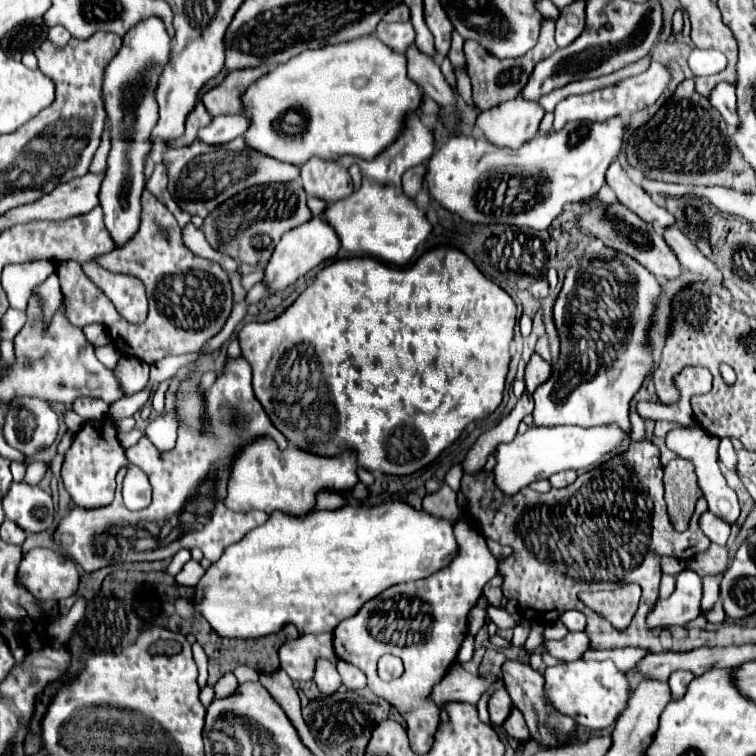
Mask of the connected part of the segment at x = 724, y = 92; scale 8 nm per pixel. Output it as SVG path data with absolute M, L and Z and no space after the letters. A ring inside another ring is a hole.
M716 84L710 92L710 104L726 118L730 128L738 126L738 118L736 118L736 94L734 94L734 86L732 84Z

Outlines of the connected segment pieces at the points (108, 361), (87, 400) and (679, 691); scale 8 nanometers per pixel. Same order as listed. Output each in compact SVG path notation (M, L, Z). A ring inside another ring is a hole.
M108 342L106 346L98 346L98 348L96 348L96 358L98 358L106 368L114 368L120 356L122 356L122 354L114 348L112 342Z
M82 396L76 398L72 404L72 410L76 414L80 414L84 420L96 420L104 414L108 414L108 404L100 398L90 398L90 396Z
M680 670L680 672L672 672L672 676L668 678L668 686L672 692L672 700L678 700L680 696L686 694L688 684L694 680L694 674L688 670Z

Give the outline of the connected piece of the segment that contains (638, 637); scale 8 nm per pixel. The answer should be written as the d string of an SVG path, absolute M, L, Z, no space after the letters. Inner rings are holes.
M632 440L624 452L580 474L574 484L560 488L560 490L538 494L532 488L522 488L516 496L508 498L496 486L492 486L492 474L478 472L478 474L462 476L462 494L466 496L466 510L476 530L484 538L496 540L512 548L512 556L508 556L500 564L500 570L504 574L502 592L504 592L504 598L518 600L518 606L524 618L534 620L534 610L536 610L544 618L550 620L550 618L560 616L564 610L574 608L574 610L582 610L588 618L586 634L590 638L590 648L610 650L610 648L638 646L648 652L662 652L662 644L660 644L660 638L656 638L656 630L648 628L646 624L646 616L648 612L654 610L656 600L658 600L658 588L660 588L660 576L662 576L660 558L668 554L678 560L690 560L696 554L706 552L710 546L708 536L698 526L698 518L708 510L706 499L704 497L698 499L692 520L690 520L690 528L686 532L674 532L674 528L670 526L668 514L666 514L663 475L658 446L650 440ZM624 582L640 584L642 602L638 606L638 612L632 624L624 632L620 632L612 628L602 616L586 608L578 600L578 592L614 588Z

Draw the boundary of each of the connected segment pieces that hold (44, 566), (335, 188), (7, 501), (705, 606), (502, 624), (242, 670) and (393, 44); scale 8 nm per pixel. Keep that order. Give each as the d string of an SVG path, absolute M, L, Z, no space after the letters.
M34 548L30 550L20 566L18 580L20 584L38 600L64 600L76 594L78 590L78 570L76 564L58 550L52 548Z
M308 160L308 164L302 168L302 186L306 194L316 196L328 204L354 192L348 170L330 160Z
M14 482L2 498L4 514L26 532L44 532L54 524L52 498L40 486Z
M704 576L704 596L702 596L702 610L710 612L712 606L720 598L720 578L718 576Z
M488 608L488 618L498 626L498 628L516 628L520 624L520 614L508 614L502 608Z
M238 666L234 670L234 676L238 678L238 684L248 682L248 680L258 680L258 672L254 668L250 668L250 666Z
M380 22L376 28L376 36L394 52L404 54L406 48L414 42L414 28L410 22L396 22L396 24Z

